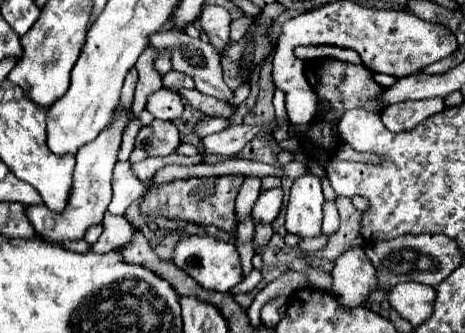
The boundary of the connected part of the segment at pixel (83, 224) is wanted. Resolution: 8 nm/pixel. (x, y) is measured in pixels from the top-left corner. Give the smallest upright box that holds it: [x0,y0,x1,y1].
[27,112,131,244]

